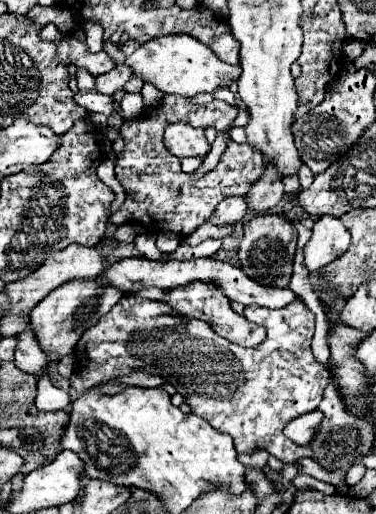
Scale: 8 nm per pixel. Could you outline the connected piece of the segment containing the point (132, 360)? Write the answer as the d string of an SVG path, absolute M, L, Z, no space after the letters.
M123 297L105 317L101 317L101 321L97 321L91 329L87 329L81 335L75 347L79 367L71 375L71 387L83 393L83 389L87 391L91 385L97 385L99 381L109 381L119 375L129 375L131 371L159 375L167 383L171 383L177 389L177 393L185 395L185 403L193 407L195 415L209 421L213 429L229 433L235 441L237 453L253 453L255 447L261 447L285 463L295 463L299 457L311 457L313 455L311 449L297 447L293 441L289 441L283 435L283 427L297 415L315 411L319 407L323 389L329 379L327 367L317 363L311 353L315 317L299 297L281 309L265 309L259 305L249 305L249 307L251 307L251 321L267 329L267 339L251 349L233 345L227 339L219 337L217 333L213 333L213 329L209 329L205 321L175 315L171 307L165 305L163 301Z

